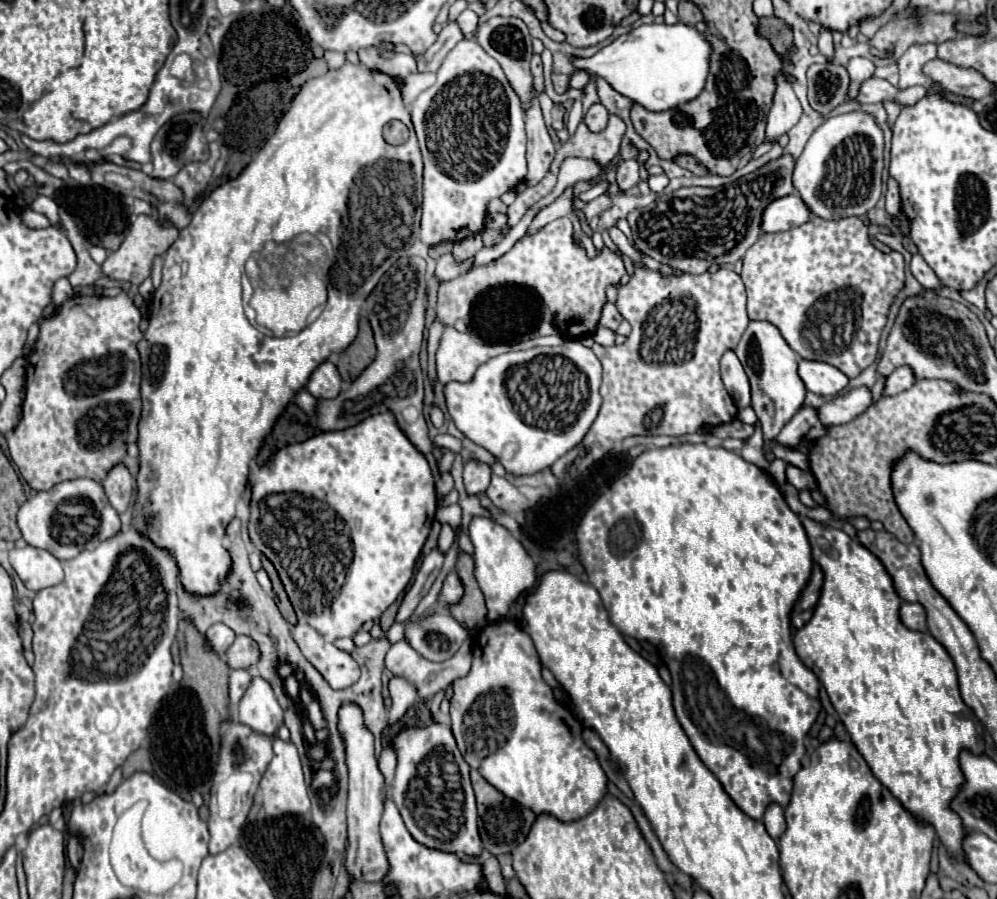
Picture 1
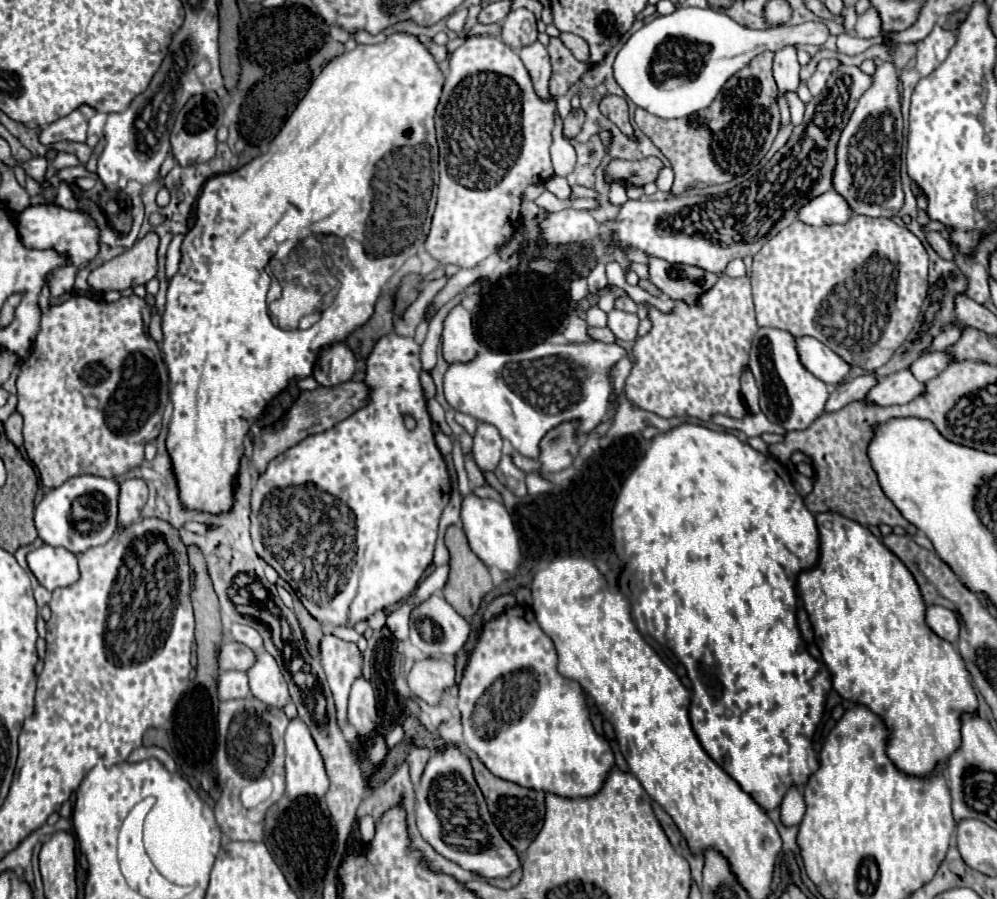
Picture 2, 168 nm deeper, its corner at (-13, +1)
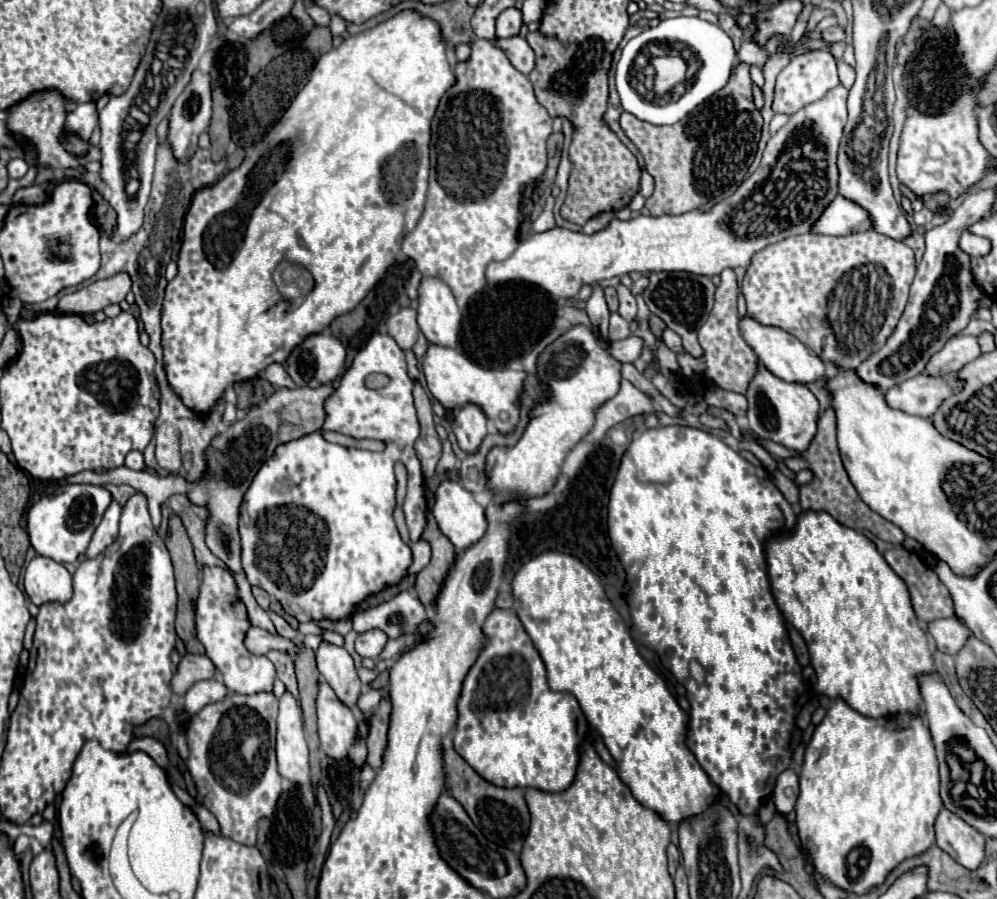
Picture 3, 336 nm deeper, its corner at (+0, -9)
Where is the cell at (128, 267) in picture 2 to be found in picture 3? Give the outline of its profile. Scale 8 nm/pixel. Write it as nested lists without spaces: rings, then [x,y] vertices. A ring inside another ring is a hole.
[[[115,274],[107,280],[97,280],[73,294],[59,298],[57,312],[63,314],[95,314],[109,304],[119,304],[131,290],[131,278],[127,274]]]

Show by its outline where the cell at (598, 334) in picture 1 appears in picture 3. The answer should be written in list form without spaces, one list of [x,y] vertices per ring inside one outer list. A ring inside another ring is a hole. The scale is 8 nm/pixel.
[[[619,312],[611,314],[611,324],[609,324],[609,340],[621,340],[631,334],[629,322],[619,316]]]

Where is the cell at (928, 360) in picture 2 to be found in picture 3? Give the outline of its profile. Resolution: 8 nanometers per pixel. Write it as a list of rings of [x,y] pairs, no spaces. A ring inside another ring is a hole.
[[[955,336],[945,344],[941,352],[937,352],[929,360],[925,374],[939,376],[947,372],[957,372],[979,356],[981,356],[981,348],[979,348],[977,336]]]

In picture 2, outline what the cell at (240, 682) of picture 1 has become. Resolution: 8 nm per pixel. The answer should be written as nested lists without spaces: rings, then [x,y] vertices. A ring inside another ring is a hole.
[[[220,672],[218,696],[220,700],[240,700],[240,698],[250,696],[246,672]]]

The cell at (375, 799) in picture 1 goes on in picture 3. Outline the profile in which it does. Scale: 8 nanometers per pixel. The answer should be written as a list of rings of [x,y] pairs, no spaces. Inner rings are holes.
[[[321,642],[317,648],[317,668],[339,700],[353,708],[361,694],[361,682],[349,652],[331,642]]]

